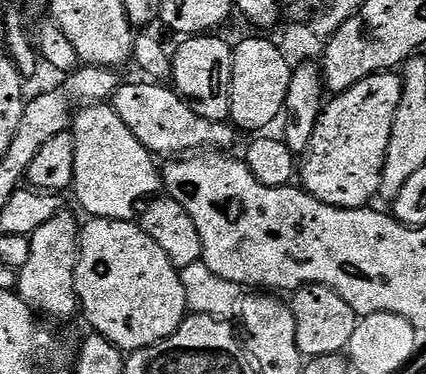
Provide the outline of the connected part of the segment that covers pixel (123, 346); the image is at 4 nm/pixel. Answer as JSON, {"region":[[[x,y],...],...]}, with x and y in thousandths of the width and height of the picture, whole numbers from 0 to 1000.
{"region":[[[209,583],[185,615],[185,666],[176,717],[176,775],[188,837],[200,837],[216,880],[286,941],[333,936],[408,893],[439,845],[444,816],[430,791],[425,725],[401,706],[392,674],[345,631],[319,591],[282,594],[258,583]]]}

